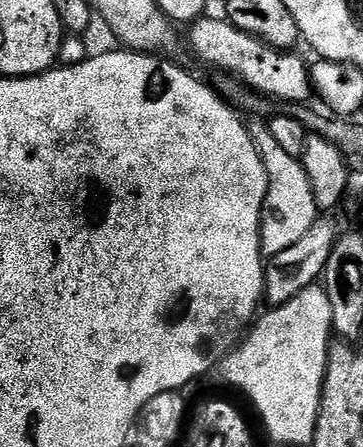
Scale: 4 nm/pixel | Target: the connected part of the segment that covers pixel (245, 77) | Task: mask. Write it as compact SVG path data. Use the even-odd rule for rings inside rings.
M226 18L196 20L190 25L189 32L191 48L201 63L208 64L211 68L220 68L221 71L236 76L241 83L248 84L253 91L260 92L263 96L272 96L275 100L307 102L307 99L312 99L313 85L308 61L294 56L294 51L269 46L253 34L245 34L245 30L233 26Z

